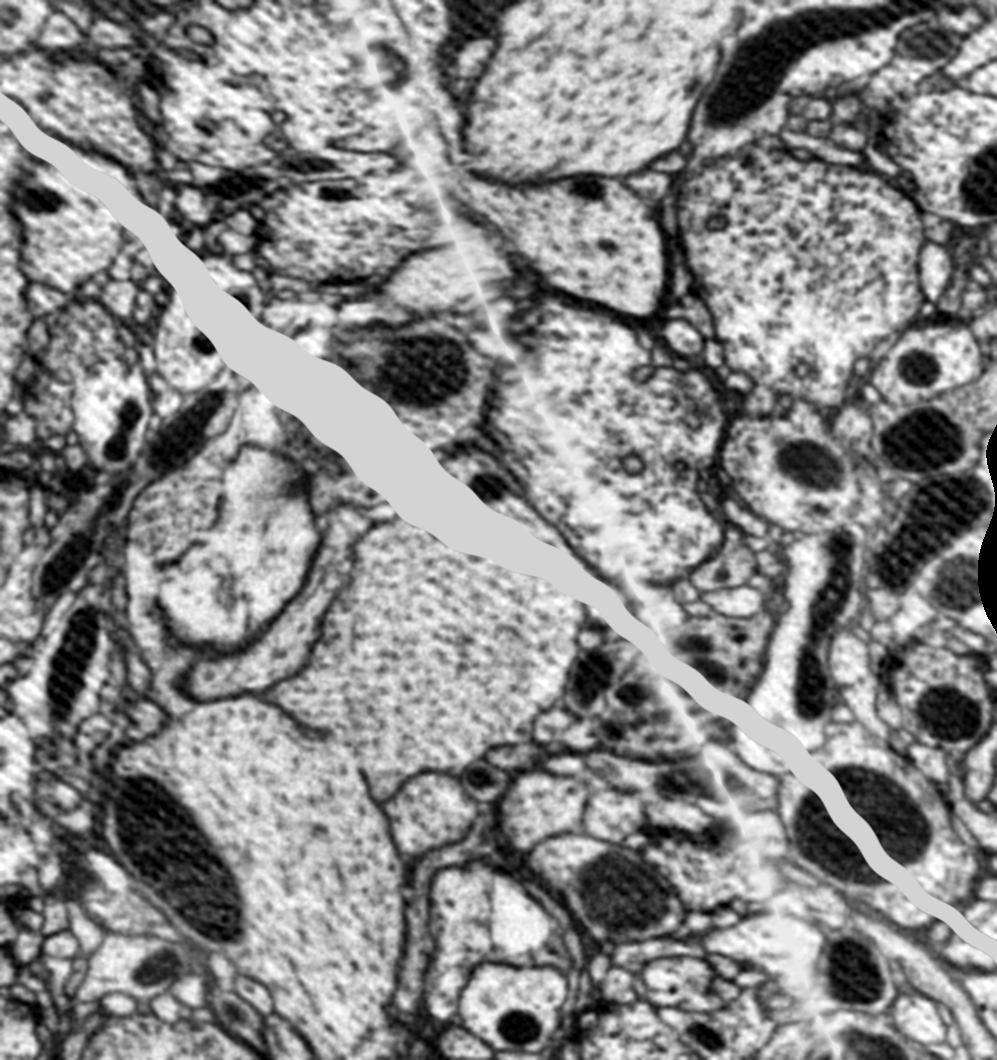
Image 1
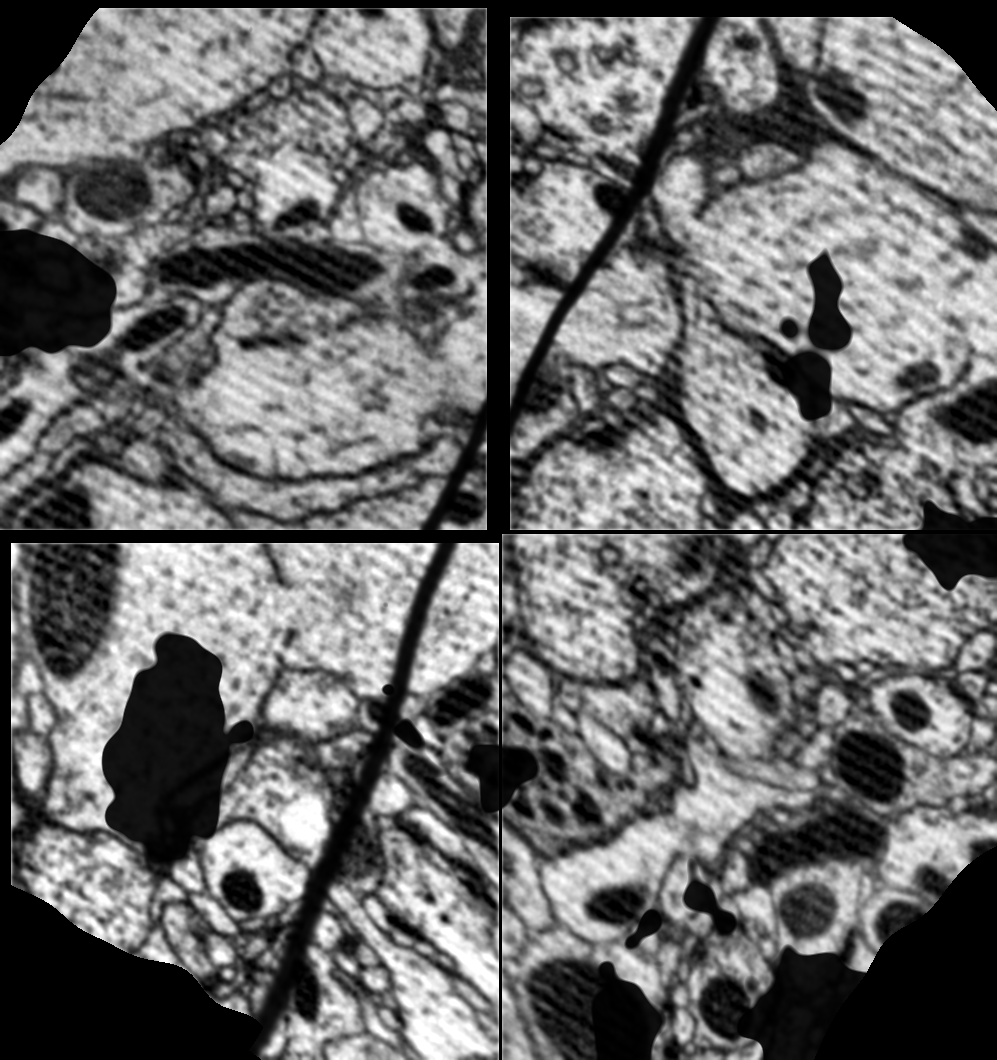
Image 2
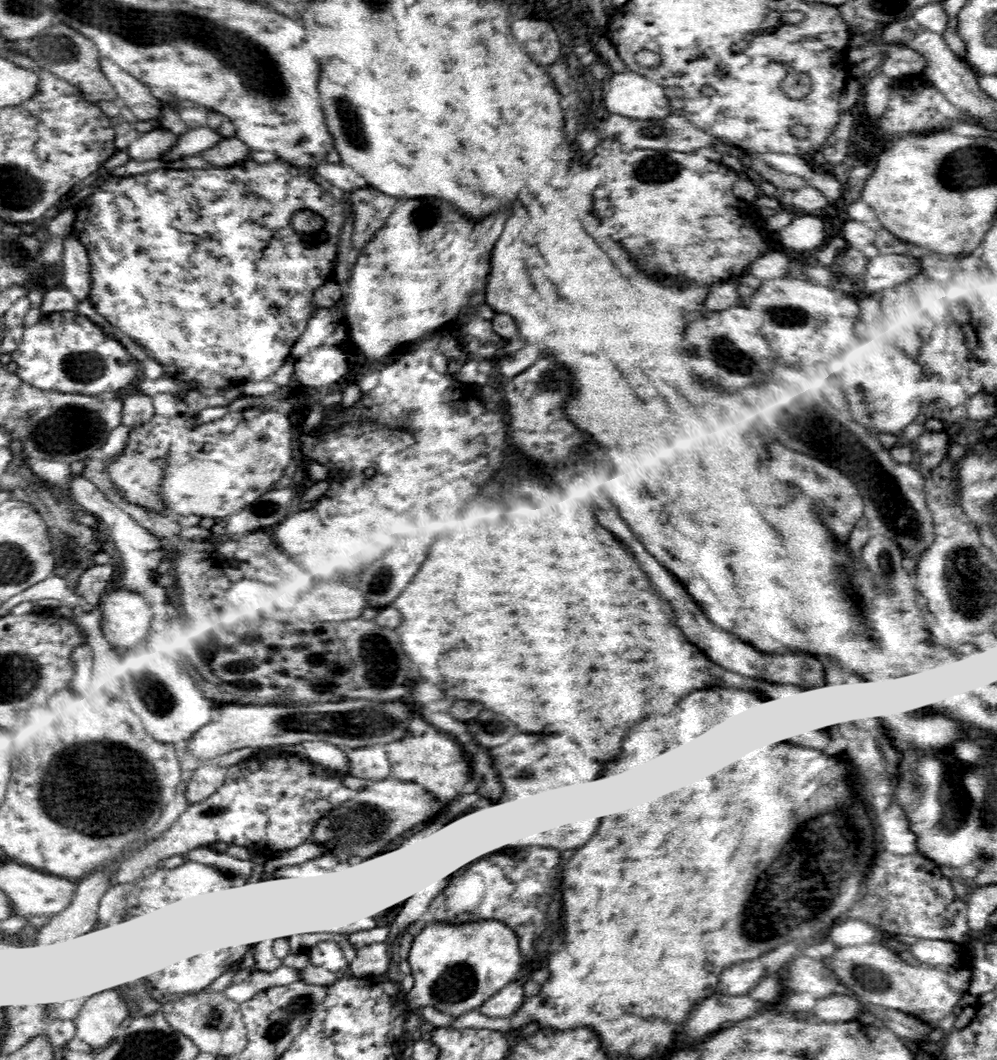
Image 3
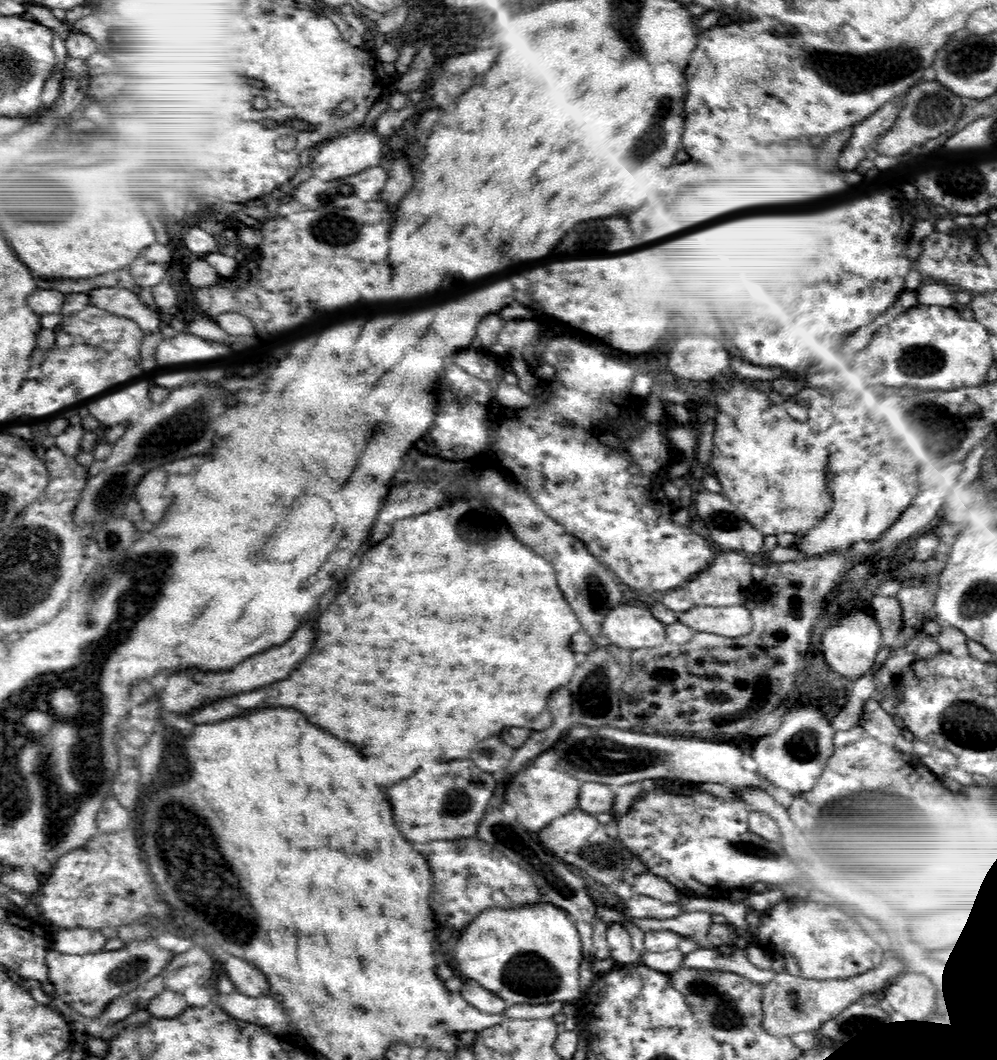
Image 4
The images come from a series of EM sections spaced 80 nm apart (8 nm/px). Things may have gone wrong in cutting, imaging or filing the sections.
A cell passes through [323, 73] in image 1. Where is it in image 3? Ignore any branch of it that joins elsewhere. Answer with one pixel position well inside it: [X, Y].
[685, 13]

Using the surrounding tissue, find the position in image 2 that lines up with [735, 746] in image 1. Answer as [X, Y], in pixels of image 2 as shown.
[547, 865]

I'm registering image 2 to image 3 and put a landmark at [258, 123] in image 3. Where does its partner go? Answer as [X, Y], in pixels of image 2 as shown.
[964, 448]

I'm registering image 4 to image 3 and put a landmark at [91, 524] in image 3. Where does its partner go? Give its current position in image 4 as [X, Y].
[906, 548]

